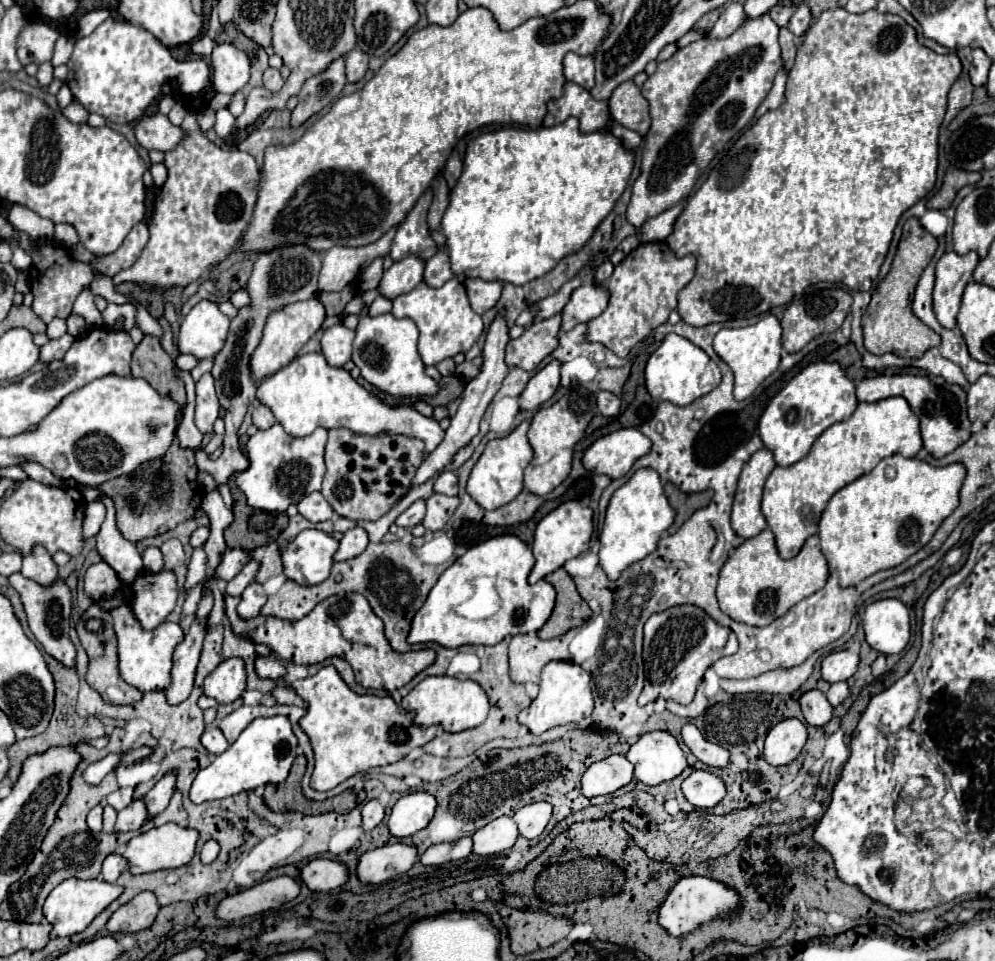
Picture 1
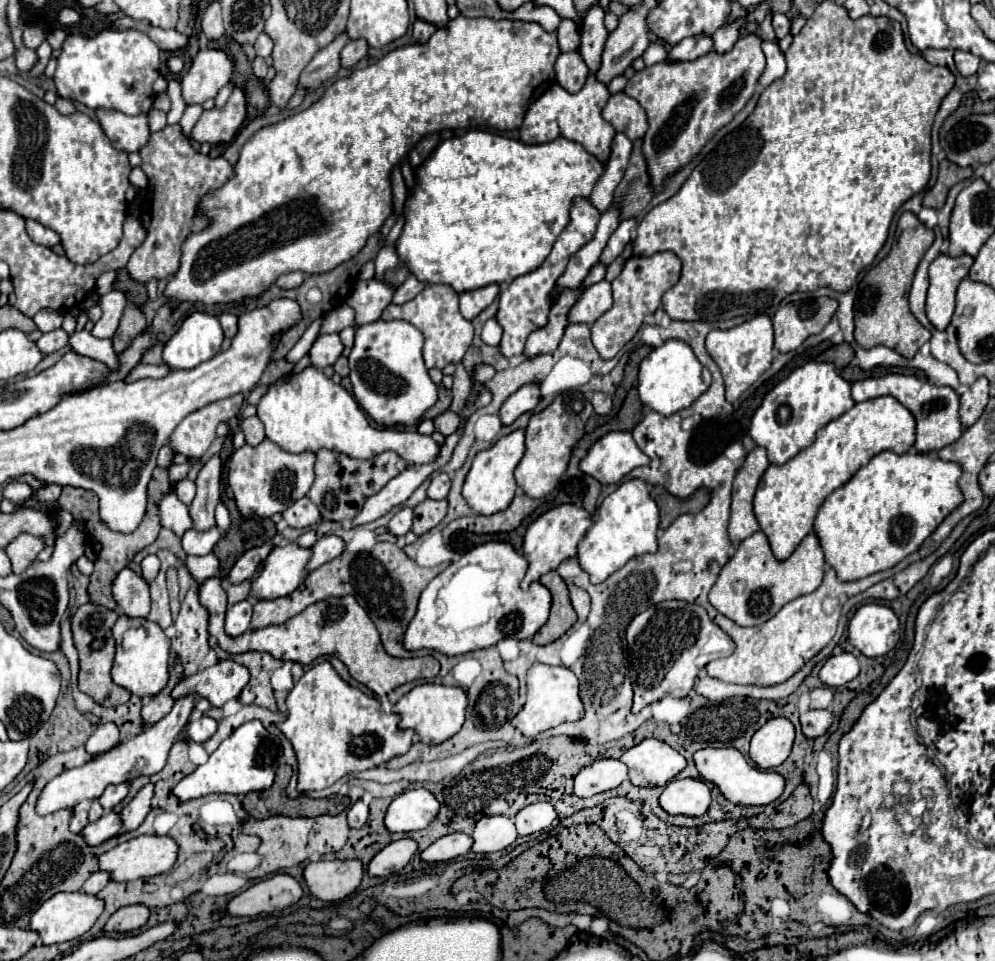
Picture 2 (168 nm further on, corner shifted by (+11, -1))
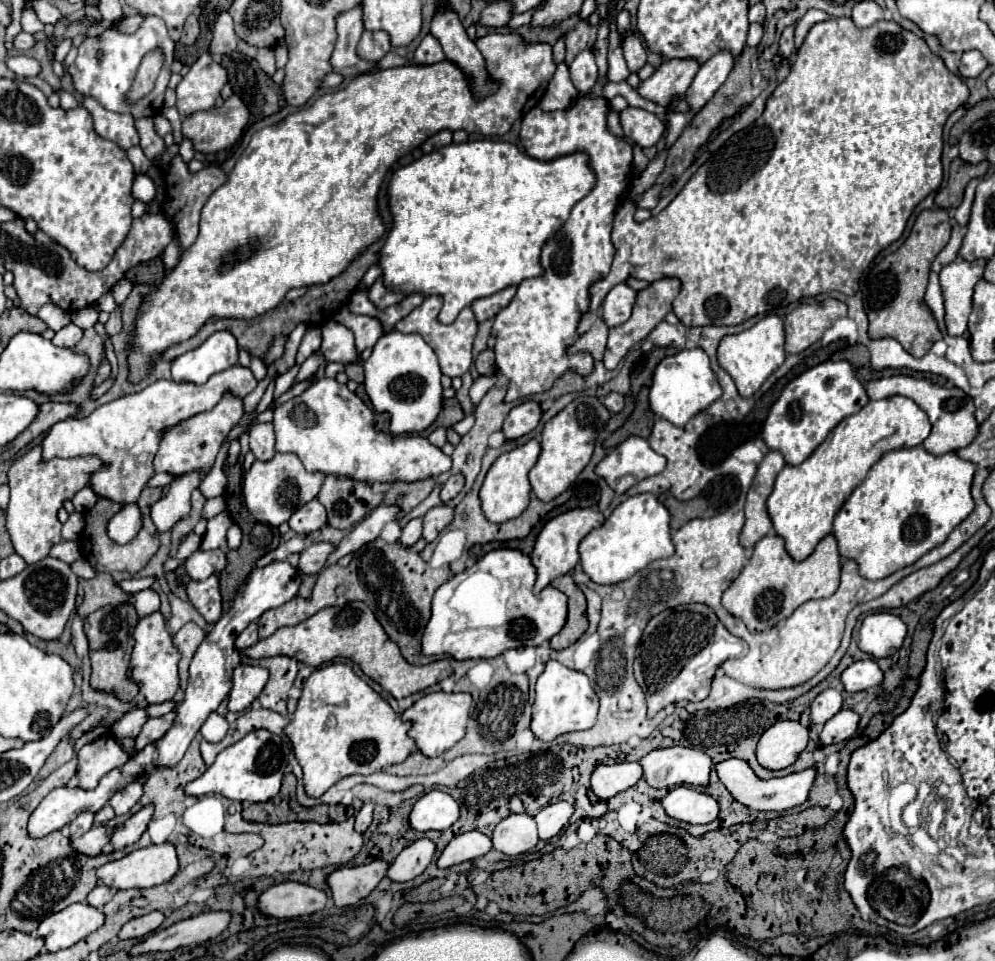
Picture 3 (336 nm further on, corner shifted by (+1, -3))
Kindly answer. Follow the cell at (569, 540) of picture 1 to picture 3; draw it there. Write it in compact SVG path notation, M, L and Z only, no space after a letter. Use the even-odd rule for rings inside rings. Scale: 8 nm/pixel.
M571 509L557 517L553 517L537 535L531 561L537 567L537 581L533 587L533 593L539 595L541 589L545 589L555 577L567 575L577 563L579 563L579 543L585 535L589 535L593 529L597 529L603 523L603 515L593 509Z

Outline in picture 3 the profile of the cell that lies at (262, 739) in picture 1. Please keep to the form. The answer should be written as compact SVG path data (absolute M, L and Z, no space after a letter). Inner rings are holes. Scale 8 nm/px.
M255 729L247 733L241 741L223 749L217 755L215 763L205 773L185 787L185 793L195 795L195 797L219 793L227 799L249 801L249 803L263 803L263 801L273 799L279 793L281 779L285 775L283 753L281 753L279 743L281 739L267 729Z

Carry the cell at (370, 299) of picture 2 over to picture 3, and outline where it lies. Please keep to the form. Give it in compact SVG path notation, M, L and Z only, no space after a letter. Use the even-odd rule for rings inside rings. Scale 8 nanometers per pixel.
M341 308L335 315L337 323L343 323L355 333L355 347L357 353L361 353L367 347L373 347L383 335L383 323L377 317L361 317L349 312L347 308Z

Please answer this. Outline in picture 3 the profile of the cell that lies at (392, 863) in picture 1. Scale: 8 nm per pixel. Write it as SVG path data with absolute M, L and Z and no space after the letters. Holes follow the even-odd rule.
M417 839L395 857L395 861L387 869L387 877L399 883L411 881L425 871L433 855L435 855L435 843L429 839Z

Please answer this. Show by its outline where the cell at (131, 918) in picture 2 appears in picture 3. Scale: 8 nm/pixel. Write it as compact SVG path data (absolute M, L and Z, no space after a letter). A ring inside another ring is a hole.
M151 911L147 915L135 917L131 921L127 921L121 931L119 931L119 939L135 939L135 937L145 937L153 931L159 929L159 925L163 923L163 913L161 911Z

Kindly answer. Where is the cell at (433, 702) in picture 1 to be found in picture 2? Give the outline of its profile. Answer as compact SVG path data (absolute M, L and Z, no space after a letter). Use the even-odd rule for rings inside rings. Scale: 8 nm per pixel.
M423 683L413 687L407 695L403 695L395 705L393 713L401 717L399 727L401 729L413 729L421 743L425 745L439 745L453 737L463 721L465 721L465 709L467 709L467 695L461 687L447 687L439 683Z

